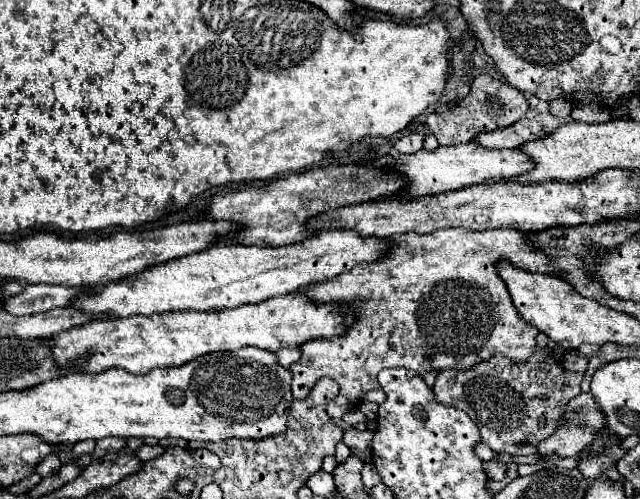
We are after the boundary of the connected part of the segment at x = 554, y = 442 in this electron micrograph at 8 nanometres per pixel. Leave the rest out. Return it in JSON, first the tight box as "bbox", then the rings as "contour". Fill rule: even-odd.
{"bbox":[538,394,606,458],"contour":[[[580,394],[568,402],[562,422],[564,426],[538,446],[538,454],[548,458],[576,456],[596,440],[596,434],[604,430],[606,416],[592,394]]]}

